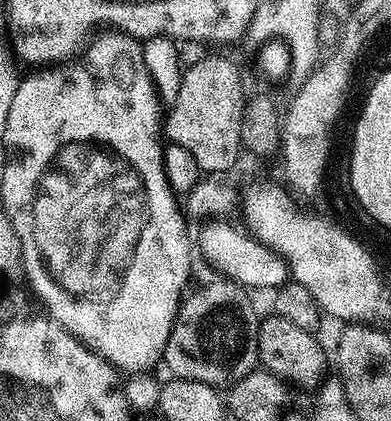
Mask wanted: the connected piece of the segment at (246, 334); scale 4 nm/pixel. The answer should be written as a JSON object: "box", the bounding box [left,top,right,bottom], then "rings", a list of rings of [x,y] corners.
{"box":[162,280,258,388],"rings":[[[219,280],[204,286],[187,295],[180,303],[176,319],[172,325],[170,336],[166,340],[166,348],[162,355],[163,365],[168,365],[169,375],[186,380],[198,380],[202,384],[210,384],[217,388],[233,386],[249,372],[257,369],[258,356],[258,313],[248,299],[249,291],[237,282]]]}

